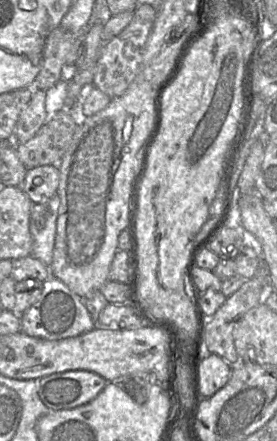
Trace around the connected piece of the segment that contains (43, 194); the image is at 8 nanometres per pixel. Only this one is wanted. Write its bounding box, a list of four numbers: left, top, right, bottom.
[22,165,59,204]

